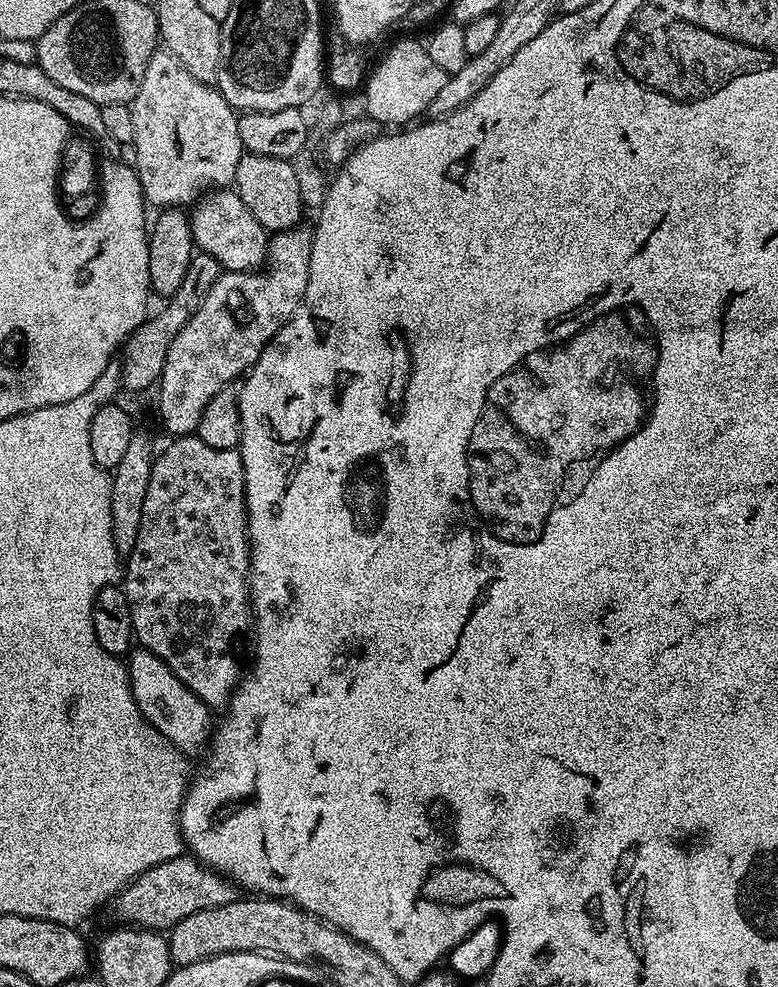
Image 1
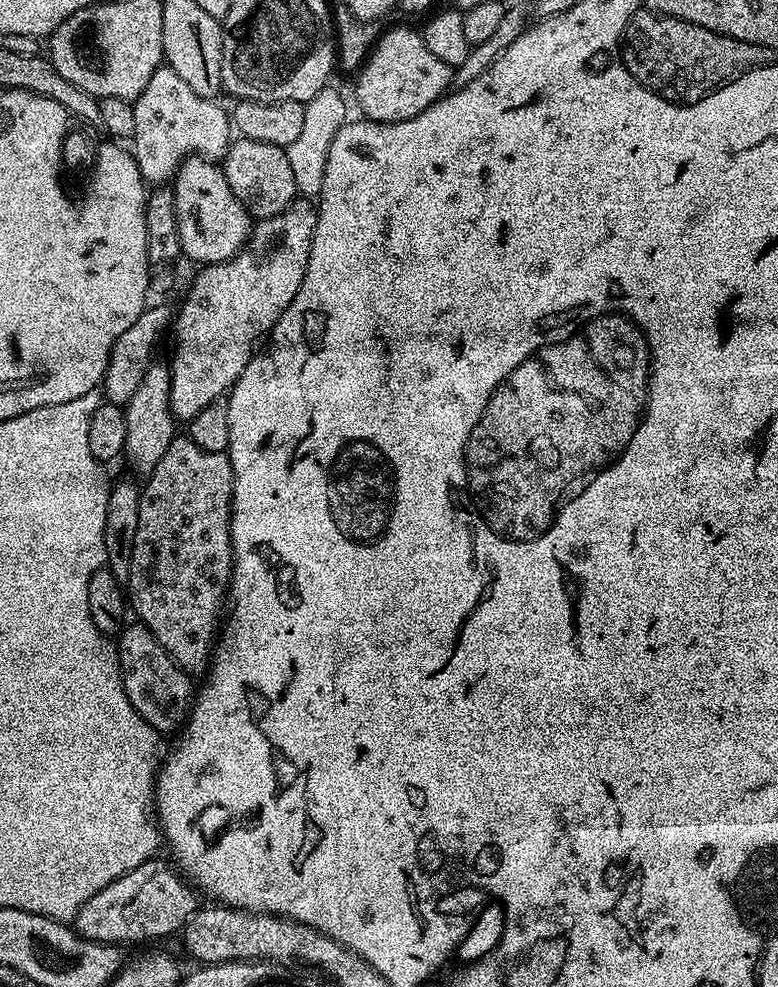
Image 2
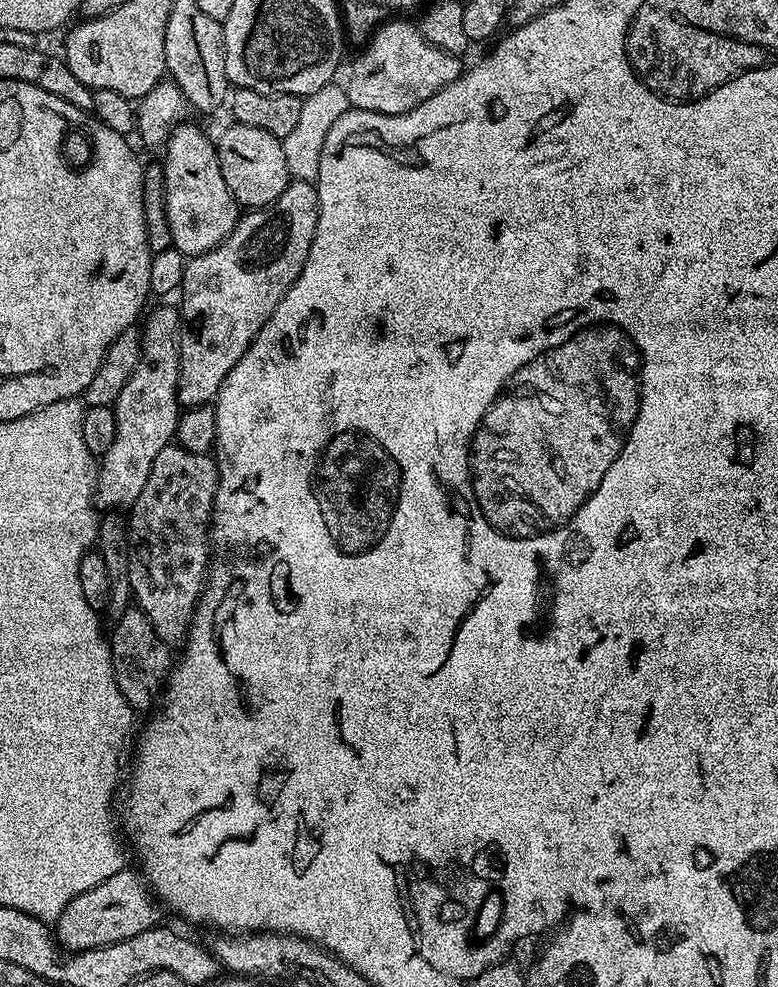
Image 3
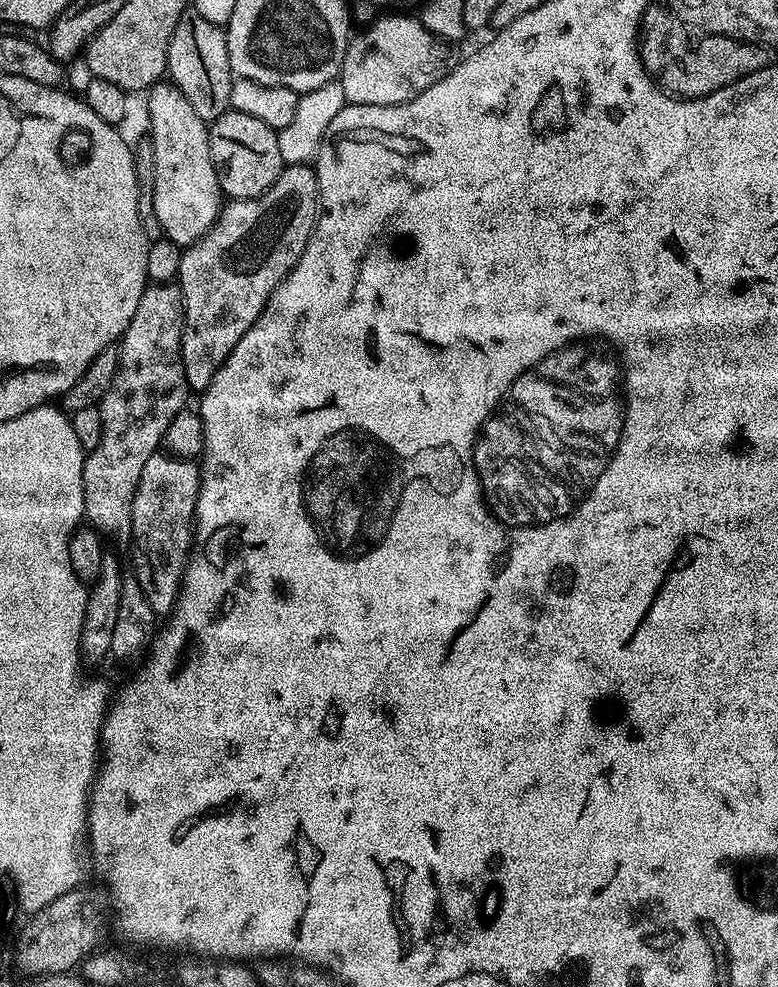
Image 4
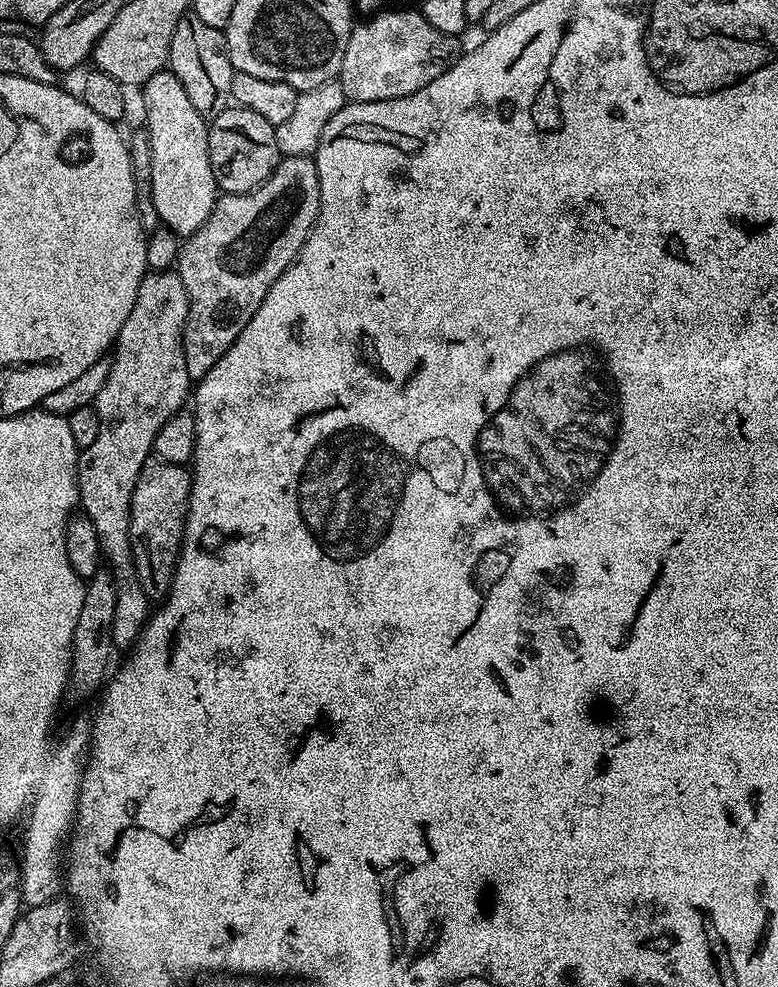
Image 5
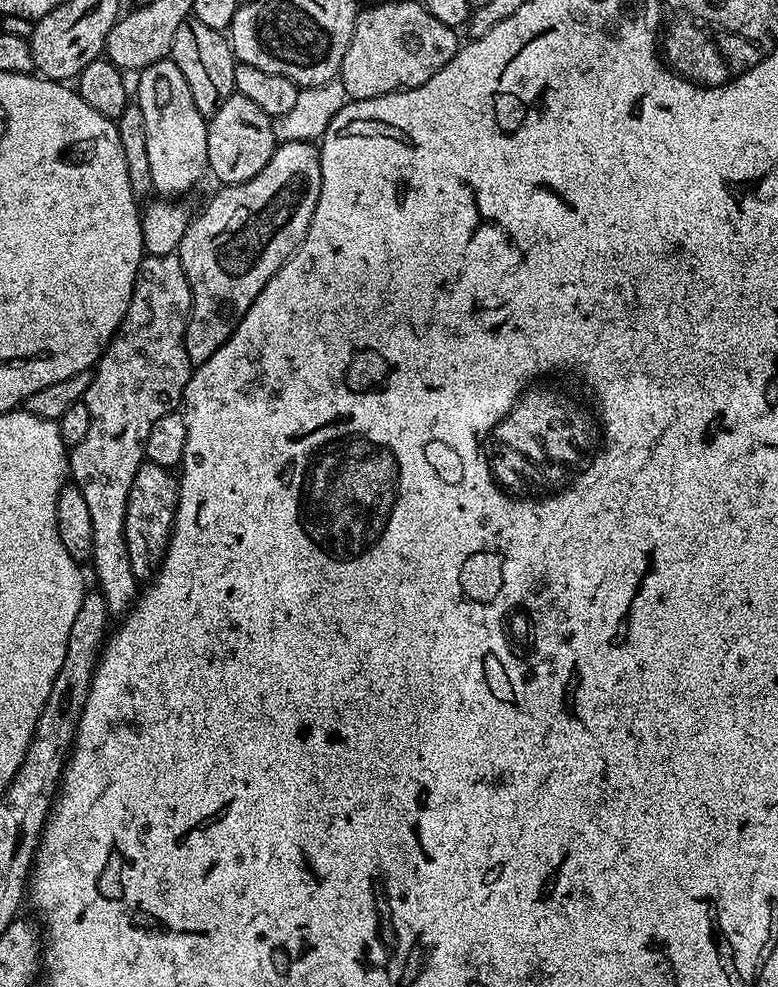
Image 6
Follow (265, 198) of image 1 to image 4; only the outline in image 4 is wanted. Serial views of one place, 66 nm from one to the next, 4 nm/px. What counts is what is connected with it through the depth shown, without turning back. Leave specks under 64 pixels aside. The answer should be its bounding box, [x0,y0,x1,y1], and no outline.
[208,112,286,199]

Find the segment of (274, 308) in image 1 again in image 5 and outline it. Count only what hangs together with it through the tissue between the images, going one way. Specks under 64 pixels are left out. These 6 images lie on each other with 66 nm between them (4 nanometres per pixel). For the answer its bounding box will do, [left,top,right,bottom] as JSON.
[178,155,320,382]

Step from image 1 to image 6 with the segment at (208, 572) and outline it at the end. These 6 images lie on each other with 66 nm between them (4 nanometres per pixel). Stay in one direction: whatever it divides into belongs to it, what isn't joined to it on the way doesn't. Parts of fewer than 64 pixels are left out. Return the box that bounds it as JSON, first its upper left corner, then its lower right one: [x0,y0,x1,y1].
[124,464,179,581]

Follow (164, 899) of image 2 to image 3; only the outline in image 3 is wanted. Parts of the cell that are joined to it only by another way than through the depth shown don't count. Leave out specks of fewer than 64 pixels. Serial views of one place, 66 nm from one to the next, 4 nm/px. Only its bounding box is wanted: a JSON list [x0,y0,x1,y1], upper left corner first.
[54,870,161,952]

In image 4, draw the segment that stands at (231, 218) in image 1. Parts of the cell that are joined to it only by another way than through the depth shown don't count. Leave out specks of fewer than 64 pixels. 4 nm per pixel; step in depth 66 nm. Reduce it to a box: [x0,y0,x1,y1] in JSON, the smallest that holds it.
[147,82,222,246]

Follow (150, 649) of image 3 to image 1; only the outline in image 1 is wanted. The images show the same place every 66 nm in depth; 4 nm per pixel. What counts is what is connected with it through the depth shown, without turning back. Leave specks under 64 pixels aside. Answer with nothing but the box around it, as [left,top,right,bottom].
[126,646,212,756]

